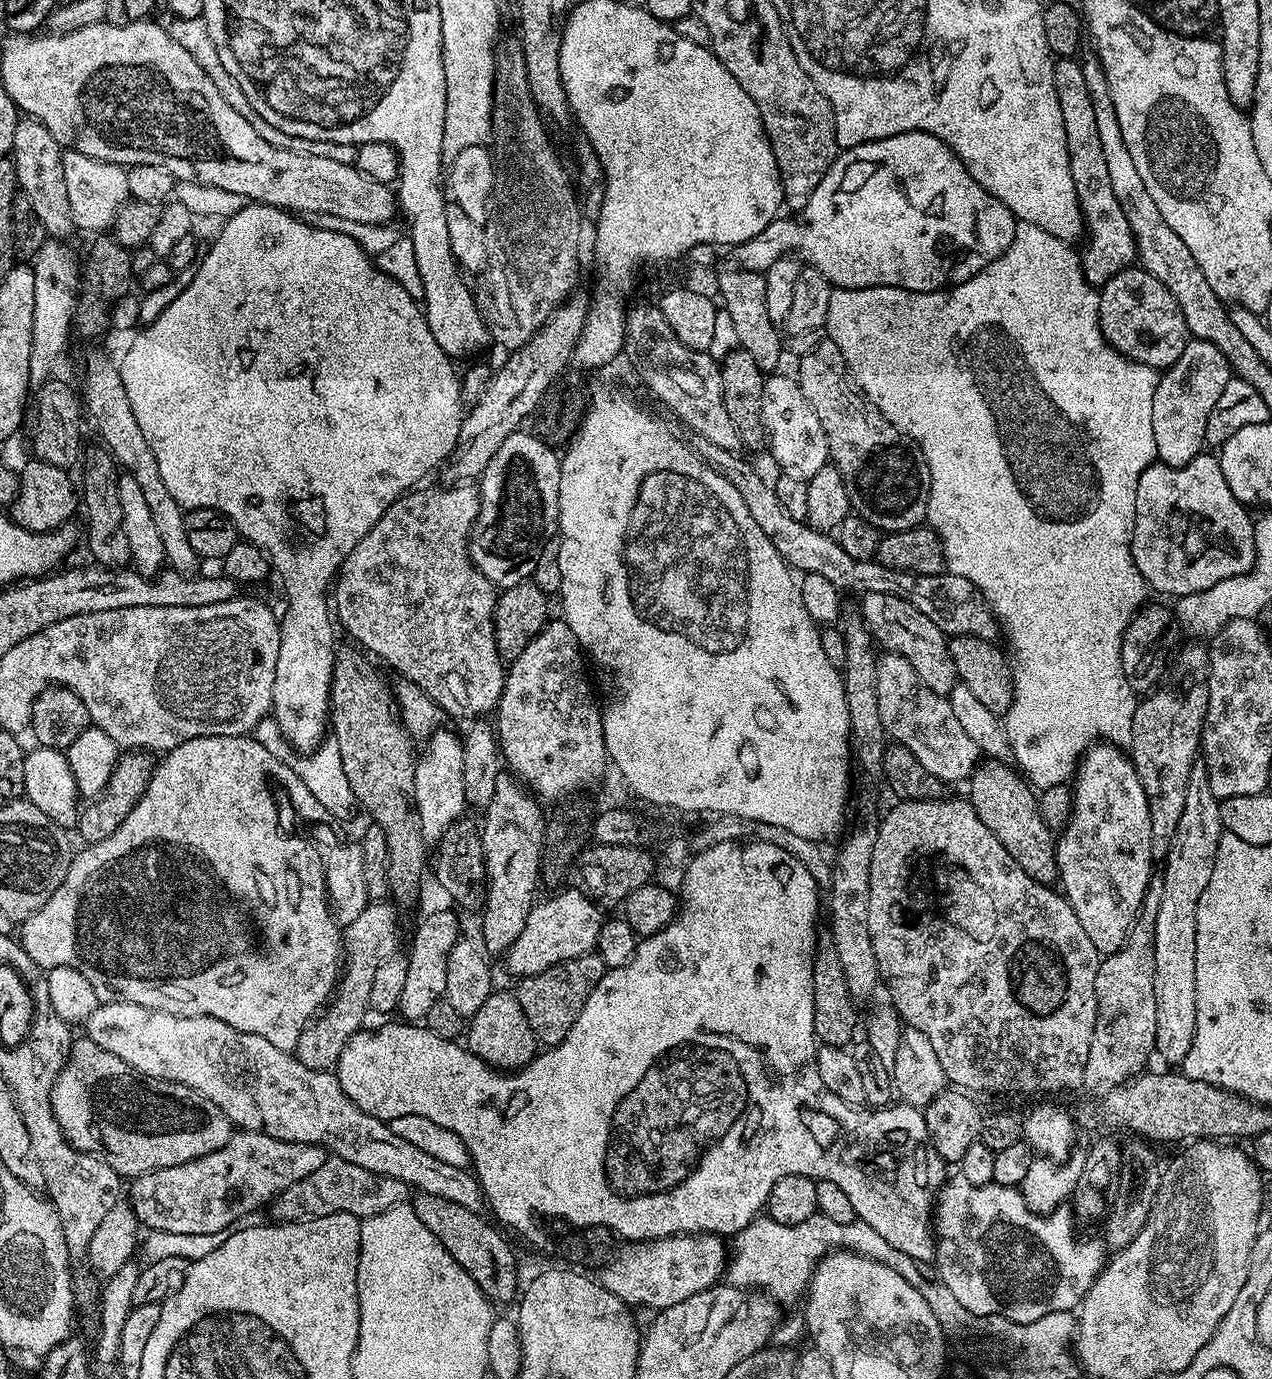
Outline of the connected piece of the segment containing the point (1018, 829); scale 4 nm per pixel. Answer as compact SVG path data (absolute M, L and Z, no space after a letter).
M987 758L981 759L976 769L973 770L970 777L971 784L972 796L970 795L970 803L974 806L978 818L982 818L986 830L990 830L994 834L994 838L998 838L998 842L1002 842L1002 846L1006 846L1010 858L1014 858L1014 862L1018 862L1018 866L1022 866L1022 870L1026 870L1026 874L1030 874L1030 878L1034 878L1039 884L1055 885L1060 879L1060 871L1056 861L1058 840L1053 829L1048 828L1046 822L1042 822L1040 801L1032 785L1024 779L1023 775L1011 763Z

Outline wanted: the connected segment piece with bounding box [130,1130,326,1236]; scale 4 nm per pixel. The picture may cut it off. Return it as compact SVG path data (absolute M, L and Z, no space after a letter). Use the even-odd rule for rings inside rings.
M236 1130L233 1131L230 1142L226 1142L226 1146L222 1146L222 1150L211 1152L205 1156L199 1156L197 1160L182 1162L178 1166L157 1168L155 1172L147 1172L146 1175L133 1179L131 1181L132 1200L130 1199L130 1207L132 1211L136 1213L137 1221L139 1221L143 1227L145 1224L145 1229L148 1230L169 1232L170 1234L214 1234L215 1236L220 1236L221 1234L227 1233L233 1226L239 1225L241 1221L243 1221L240 1220L243 1216L248 1216L251 1212L258 1211L264 1203L265 1207L269 1202L275 1200L278 1193L282 1190L286 1190L290 1186L294 1186L294 1182L302 1182L302 1178L306 1178L306 1174L314 1174L314 1170L318 1170L318 1166L322 1166L325 1159L325 1149L321 1148L319 1144L295 1144L294 1142L282 1142L278 1138L270 1138L270 1134Z

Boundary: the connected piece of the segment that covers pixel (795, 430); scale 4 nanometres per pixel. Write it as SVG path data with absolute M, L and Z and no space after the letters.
M772 374L764 381L764 401L762 402L762 418L764 419L764 431L766 433L767 451L772 451L772 456L781 464L781 469L791 470L795 475L801 478L807 478L818 474L822 466L830 463L828 458L828 439L822 430L822 422L818 422L818 414L810 410L806 398L800 389L799 380L791 375L780 376L781 374Z

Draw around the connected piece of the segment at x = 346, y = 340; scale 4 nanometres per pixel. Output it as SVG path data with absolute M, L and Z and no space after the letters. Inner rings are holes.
M245 203L244 207L238 210L238 214L227 217L223 221L224 229L216 236L216 241L212 244L212 249L208 253L203 253L202 259L195 265L193 280L178 294L174 302L158 315L152 324L143 325L131 337L132 345L124 352L124 361L119 361L120 377L122 378L122 386L126 386L126 398L130 398L130 410L134 414L134 418L138 418L138 426L142 429L142 438L146 438L146 442L150 446L150 450L154 454L154 458L158 462L158 470L162 482L166 482L166 490L170 490L170 494L174 498L174 502L178 502L181 509L190 508L216 508L221 514L235 526L237 533L247 543L258 546L268 555L271 567L280 575L280 580L284 583L284 592L288 595L288 613L282 616L279 621L280 626L280 645L278 646L278 666L274 670L274 686L272 687L272 711L280 733L288 739L288 743L292 745L297 753L307 754L315 752L320 746L321 740L325 739L326 729L330 724L330 697L332 695L332 667L336 664L337 644L332 637L332 624L330 619L330 604L324 601L324 591L329 591L330 585L335 581L342 562L350 554L350 550L354 550L354 546L358 546L358 542L362 542L362 538L366 538L368 531L378 522L378 518L405 492L415 489L421 483L427 472L432 472L441 467L447 461L448 455L451 454L458 442L458 430L460 429L460 421L462 419L462 408L460 412L460 398L462 399L462 384L458 379L458 372L452 369L454 364L453 357L447 356L442 350L442 346L438 346L438 342L434 342L434 334L430 334L430 326L426 322L421 305L395 280L392 276L383 276L378 269L375 268L373 261L367 252L364 252L358 246L358 242L354 242L354 238L350 238L346 234L338 234L330 230L322 230L308 224L307 219L301 218L299 215L286 212L283 208L272 208L269 204Z

